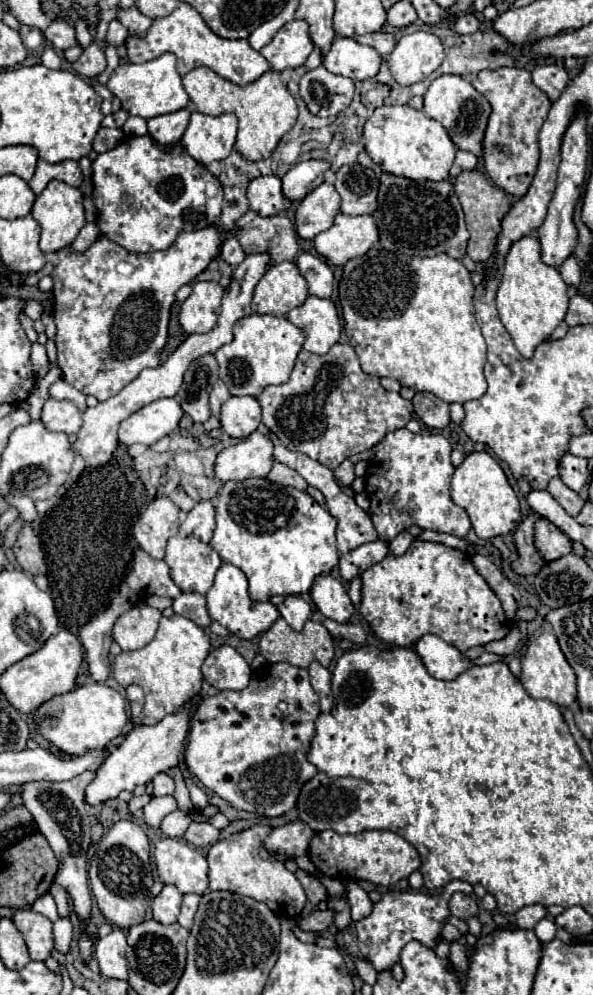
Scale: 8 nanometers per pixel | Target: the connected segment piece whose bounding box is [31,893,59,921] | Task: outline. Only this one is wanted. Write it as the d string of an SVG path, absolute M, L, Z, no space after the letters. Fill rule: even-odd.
M49 893L41 895L41 897L31 905L31 909L33 909L35 913L45 915L49 921L57 921L57 919L59 919L59 915L57 915L57 907L55 907L55 901L53 901L53 897L51 897Z

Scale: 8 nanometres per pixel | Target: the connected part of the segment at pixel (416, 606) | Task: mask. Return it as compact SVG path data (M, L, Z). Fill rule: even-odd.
M415 539L403 555L385 557L381 563L363 571L363 601L359 613L385 643L395 647L413 647L423 635L433 633L445 643L457 647L459 651L467 651L469 647L487 645L495 639L503 639L511 627L511 623L507 623L499 597L475 571L469 553L423 539Z

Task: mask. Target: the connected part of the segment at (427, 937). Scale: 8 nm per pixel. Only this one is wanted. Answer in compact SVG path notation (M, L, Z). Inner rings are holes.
M451 881L441 893L423 893L423 891L387 891L383 897L373 903L373 911L369 917L355 925L359 937L359 949L363 957L377 969L391 969L393 963L399 961L399 953L405 943L417 939L425 947L435 949L435 939L441 935L441 925L447 921L447 899L455 893L463 891L467 895L473 893L473 885L467 881Z

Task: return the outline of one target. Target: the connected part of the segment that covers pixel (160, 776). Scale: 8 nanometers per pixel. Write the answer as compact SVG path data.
M157 773L153 777L153 795L173 795L175 791L175 783L167 773Z

